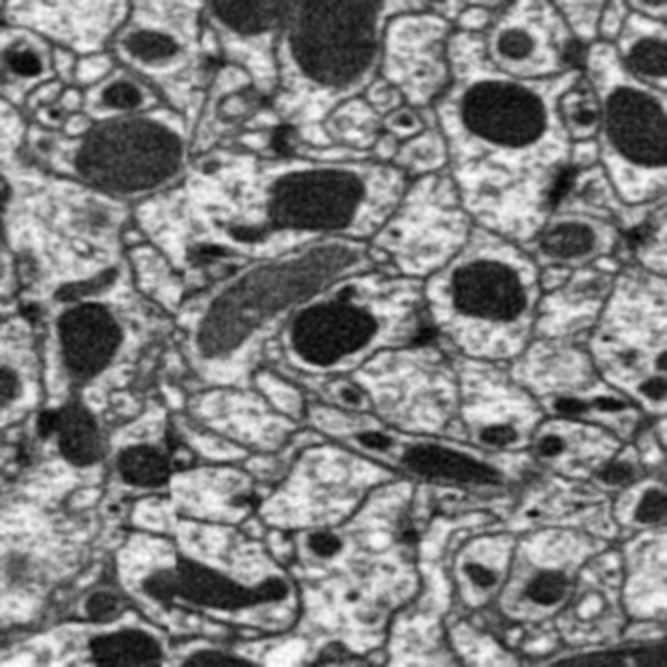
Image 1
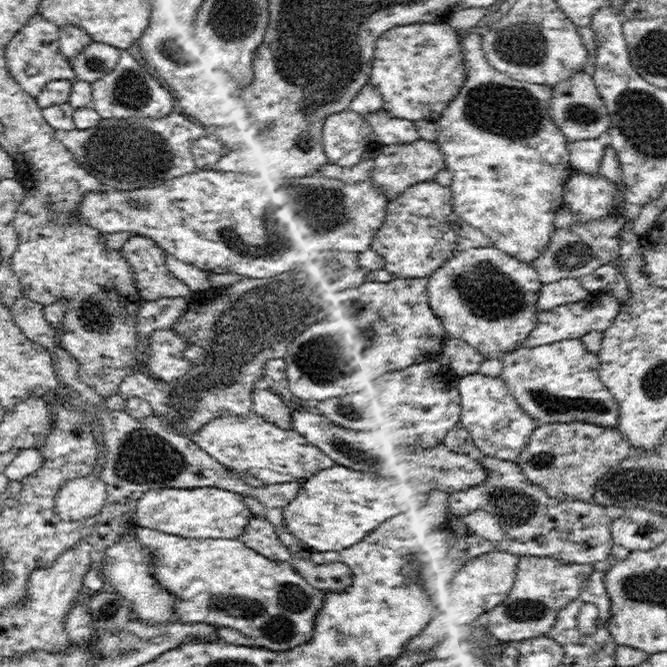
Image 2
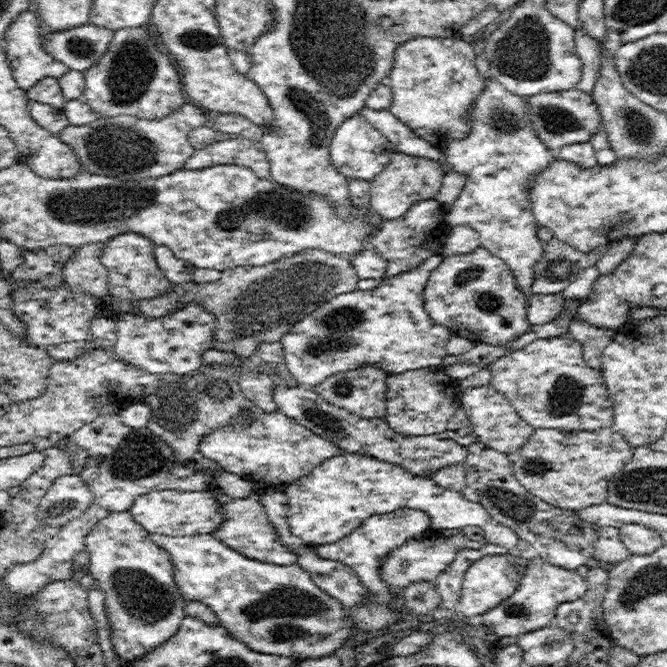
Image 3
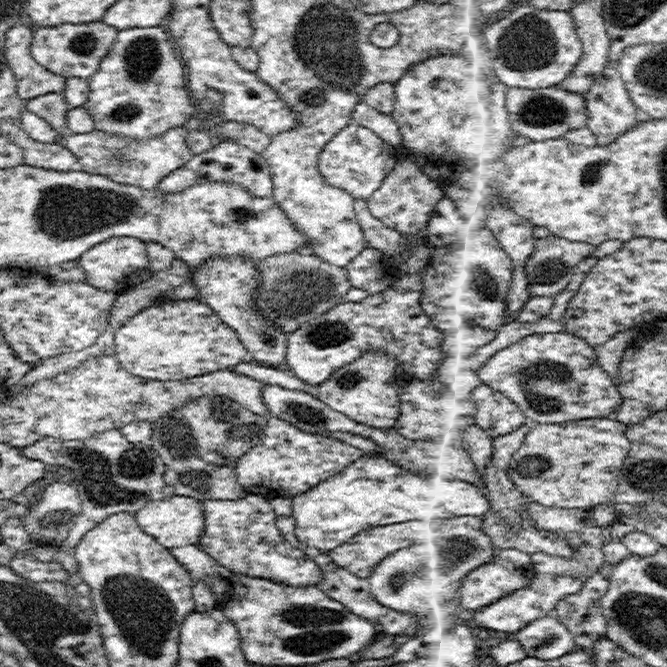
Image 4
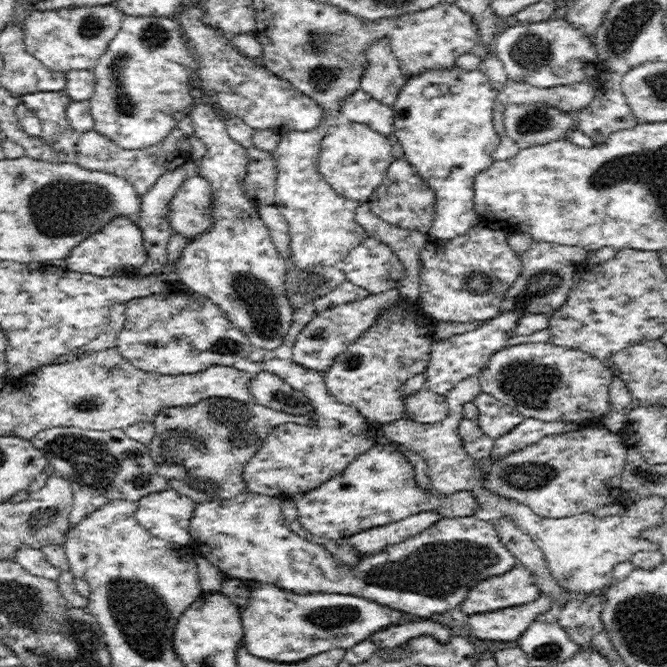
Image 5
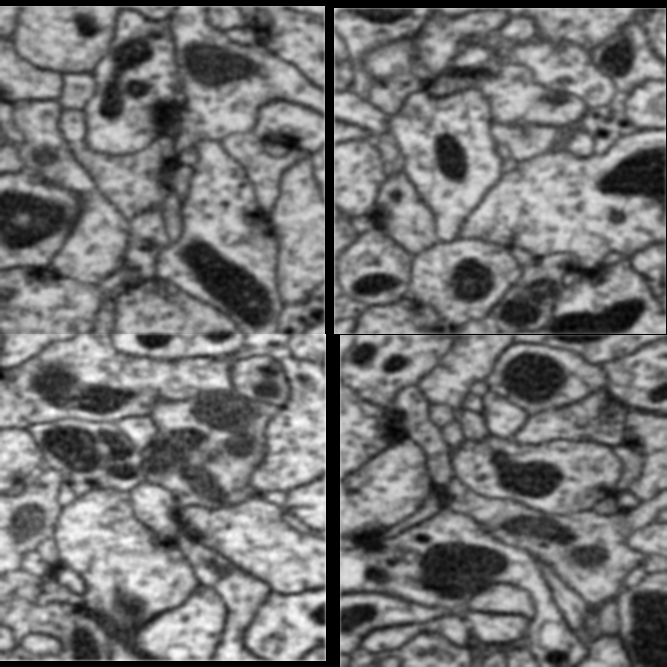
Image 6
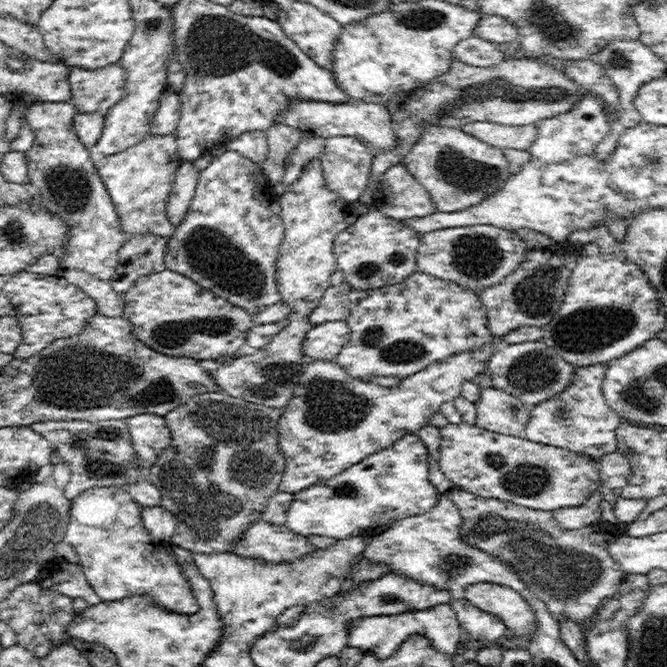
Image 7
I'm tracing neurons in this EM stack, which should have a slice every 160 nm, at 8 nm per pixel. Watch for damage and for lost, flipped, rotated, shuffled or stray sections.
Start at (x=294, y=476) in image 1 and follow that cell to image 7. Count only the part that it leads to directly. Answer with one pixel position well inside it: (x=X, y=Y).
(x=393, y=484)

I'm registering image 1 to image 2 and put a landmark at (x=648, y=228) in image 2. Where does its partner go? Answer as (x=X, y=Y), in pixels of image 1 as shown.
(x=638, y=221)

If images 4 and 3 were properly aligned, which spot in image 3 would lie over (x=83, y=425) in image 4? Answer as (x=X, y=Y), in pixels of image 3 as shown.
(x=83, y=418)

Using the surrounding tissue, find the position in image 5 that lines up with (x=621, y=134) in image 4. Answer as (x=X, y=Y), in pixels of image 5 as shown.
(x=621, y=141)

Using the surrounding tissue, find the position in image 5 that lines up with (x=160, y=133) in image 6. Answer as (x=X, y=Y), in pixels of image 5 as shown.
(x=169, y=128)

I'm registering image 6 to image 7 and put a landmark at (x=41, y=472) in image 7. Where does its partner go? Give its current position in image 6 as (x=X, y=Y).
(x=34, y=476)

